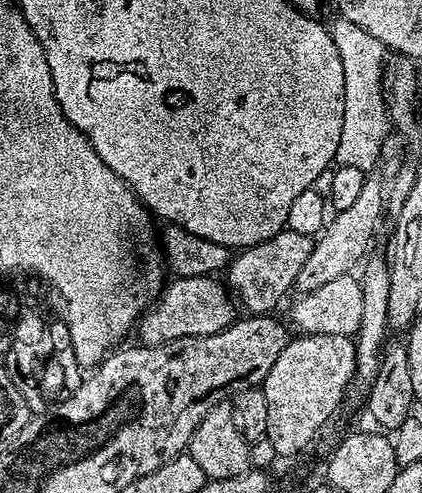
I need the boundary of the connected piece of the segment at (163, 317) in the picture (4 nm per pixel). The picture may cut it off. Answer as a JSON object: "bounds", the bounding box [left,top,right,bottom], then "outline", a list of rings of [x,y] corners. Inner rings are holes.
{"bounds":[136,276,236,346],"outline":[[[180,276],[171,279],[161,296],[142,313],[136,325],[136,336],[146,346],[172,342],[176,338],[220,334],[229,324],[234,323],[236,300],[231,289],[214,276]]]}

